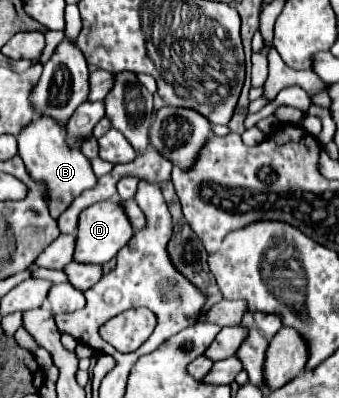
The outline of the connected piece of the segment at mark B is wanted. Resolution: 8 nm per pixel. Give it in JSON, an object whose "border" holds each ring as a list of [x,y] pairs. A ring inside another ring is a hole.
{"border":[[[36,117],[30,125],[26,125],[18,135],[18,155],[22,157],[28,173],[36,177],[36,181],[44,181],[50,193],[49,212],[54,219],[72,203],[74,197],[84,193],[86,189],[96,187],[96,175],[90,161],[80,153],[80,149],[68,149],[64,141],[64,129],[52,117]]]}

